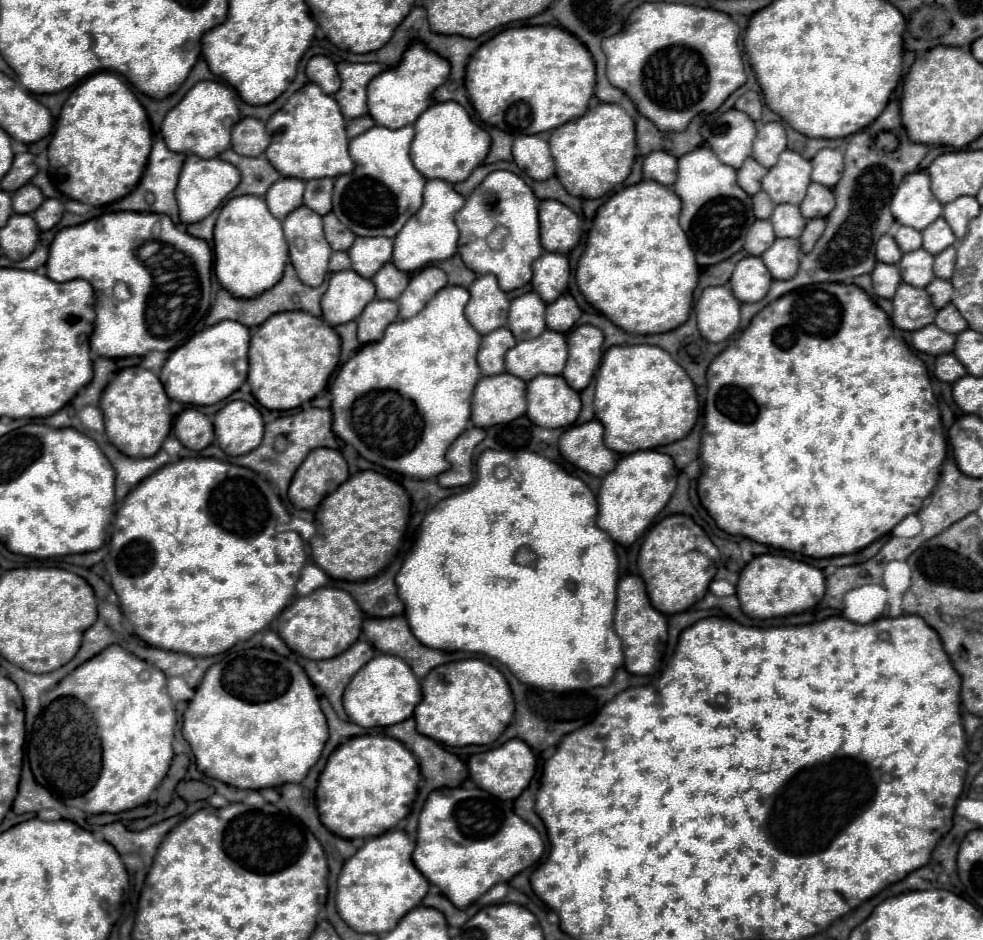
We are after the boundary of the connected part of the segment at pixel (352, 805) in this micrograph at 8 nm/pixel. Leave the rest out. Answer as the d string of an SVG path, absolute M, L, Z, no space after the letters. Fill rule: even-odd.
M385 734L355 736L337 746L319 776L315 790L323 826L341 838L379 836L403 820L417 796L419 766L413 754Z

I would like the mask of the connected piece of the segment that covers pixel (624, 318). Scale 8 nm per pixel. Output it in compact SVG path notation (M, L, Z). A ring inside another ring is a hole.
M649 180L623 188L597 210L575 280L585 300L625 332L661 334L689 318L699 266L679 226L679 212L681 200L673 188Z

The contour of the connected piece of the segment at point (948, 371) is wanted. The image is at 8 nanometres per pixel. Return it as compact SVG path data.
M941 354L935 360L935 376L943 382L955 382L957 378L963 378L967 370L961 366L961 362L953 354Z

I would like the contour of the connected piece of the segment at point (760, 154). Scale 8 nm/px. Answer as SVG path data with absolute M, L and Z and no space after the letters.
M781 122L761 124L753 140L753 158L761 166L771 168L777 162L777 156L787 148L787 136Z

